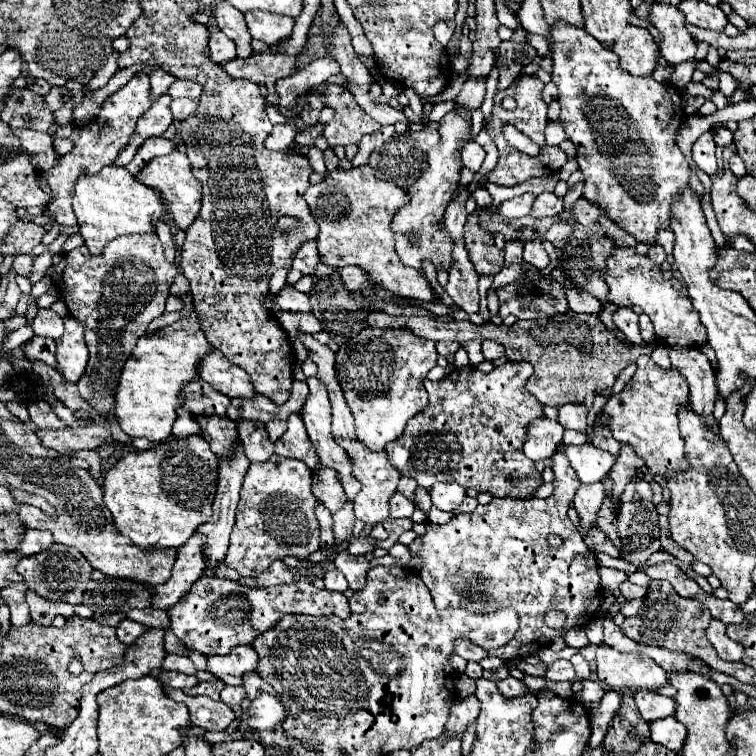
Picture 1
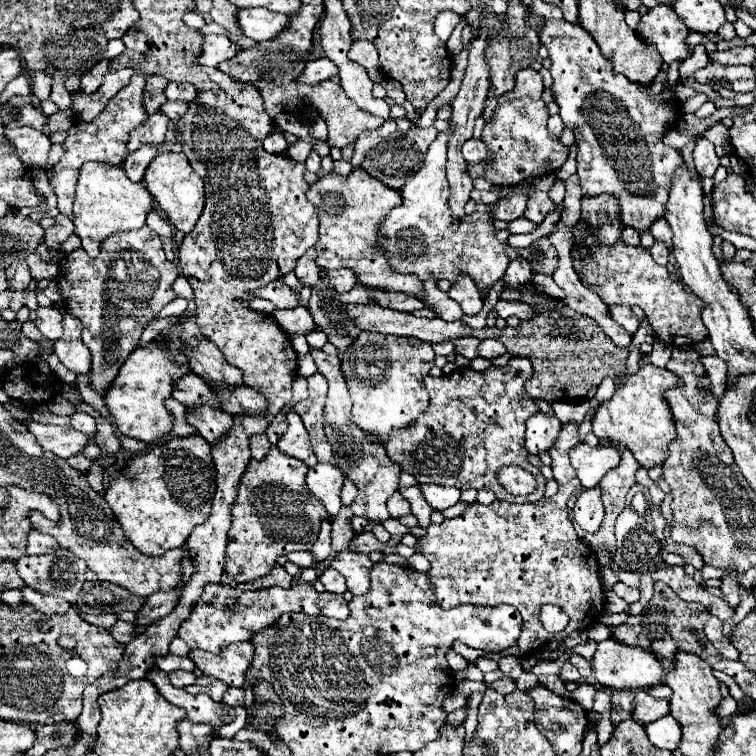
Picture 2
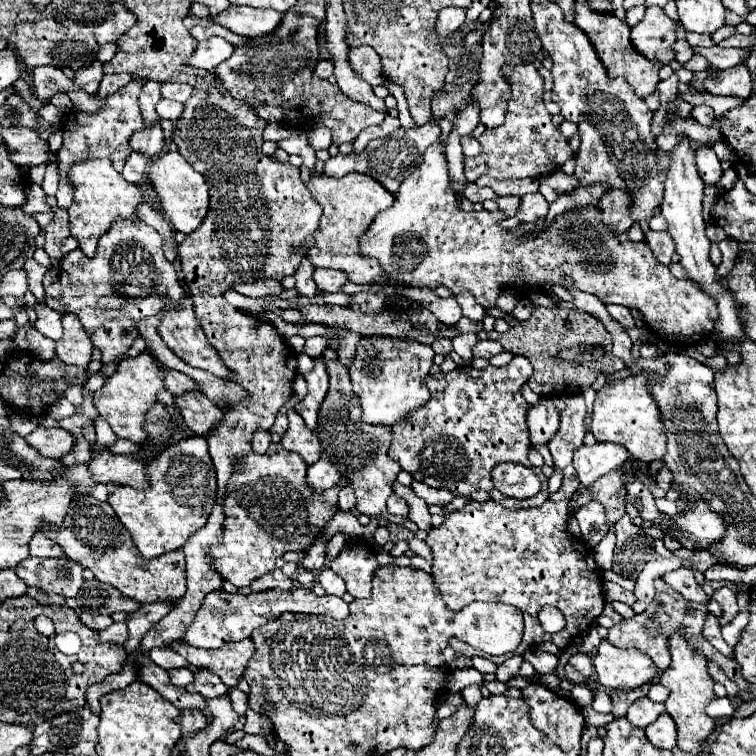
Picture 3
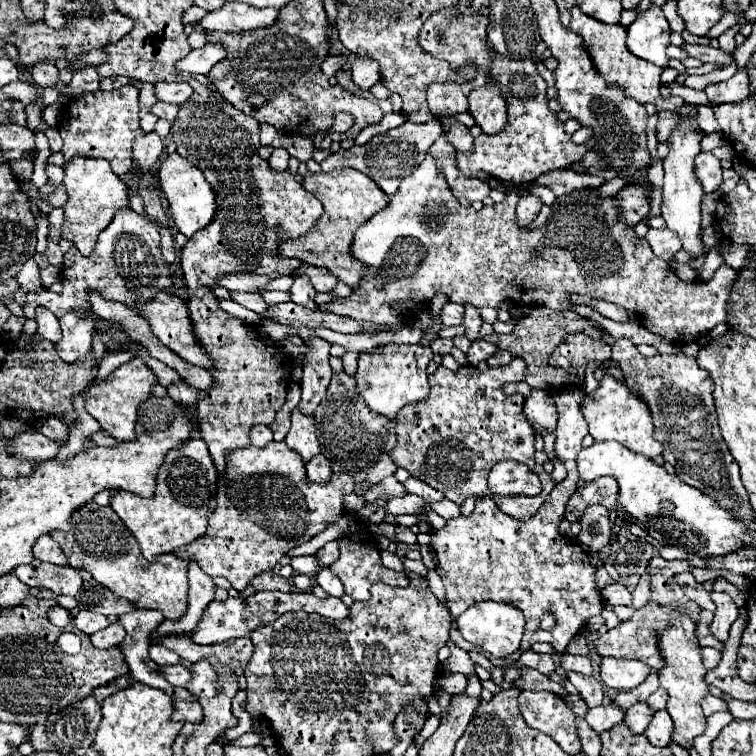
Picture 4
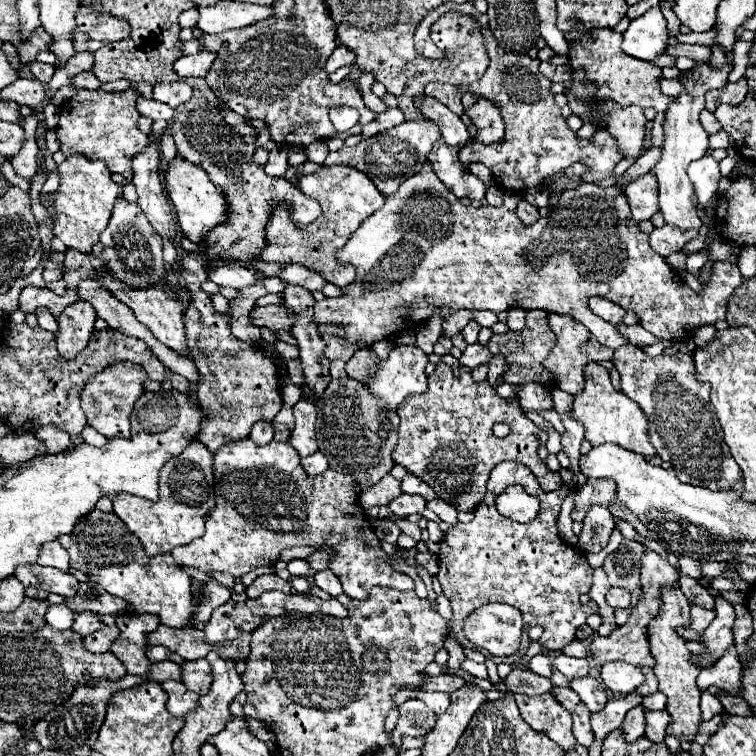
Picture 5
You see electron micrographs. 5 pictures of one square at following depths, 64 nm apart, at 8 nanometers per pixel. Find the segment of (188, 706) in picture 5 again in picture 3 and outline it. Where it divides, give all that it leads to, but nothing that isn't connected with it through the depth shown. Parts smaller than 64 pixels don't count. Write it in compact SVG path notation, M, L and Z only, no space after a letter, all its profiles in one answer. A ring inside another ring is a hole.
M182 712L180 726L182 726L182 736L188 738L190 734L204 730L208 726L208 720L204 720L204 716L192 716L190 712Z

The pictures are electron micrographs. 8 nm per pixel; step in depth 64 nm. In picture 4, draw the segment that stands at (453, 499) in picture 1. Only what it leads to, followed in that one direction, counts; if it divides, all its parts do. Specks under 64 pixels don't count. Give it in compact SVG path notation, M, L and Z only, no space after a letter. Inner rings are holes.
M408 478L406 480L406 490L410 492L410 494L416 494L416 496L420 496L420 498L424 498L428 504L432 504L432 502L438 502L438 500L442 500L444 498L444 494L442 492L438 492L438 490L434 490L432 486L428 486L428 484L424 484L422 480L416 480L416 478Z

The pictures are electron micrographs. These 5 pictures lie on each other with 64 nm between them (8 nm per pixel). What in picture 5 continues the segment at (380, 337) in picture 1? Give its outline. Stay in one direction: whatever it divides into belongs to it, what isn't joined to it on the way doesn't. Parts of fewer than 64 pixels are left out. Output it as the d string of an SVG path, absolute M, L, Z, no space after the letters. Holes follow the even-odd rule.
M406 344L394 346L392 352L388 354L388 358L380 358L378 364L368 370L370 378L364 380L364 386L386 408L396 410L410 394L422 394L422 392L428 390L426 374L424 374L426 364L428 364L428 354L424 354L418 346L406 346Z

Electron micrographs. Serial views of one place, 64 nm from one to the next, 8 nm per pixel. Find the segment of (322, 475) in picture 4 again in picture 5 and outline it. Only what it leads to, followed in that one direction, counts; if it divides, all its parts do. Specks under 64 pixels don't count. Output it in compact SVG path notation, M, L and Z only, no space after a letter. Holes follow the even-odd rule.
M316 452L312 456L302 458L302 466L304 466L308 476L320 476L320 474L324 474L328 470L328 460L326 460L326 456L322 452Z

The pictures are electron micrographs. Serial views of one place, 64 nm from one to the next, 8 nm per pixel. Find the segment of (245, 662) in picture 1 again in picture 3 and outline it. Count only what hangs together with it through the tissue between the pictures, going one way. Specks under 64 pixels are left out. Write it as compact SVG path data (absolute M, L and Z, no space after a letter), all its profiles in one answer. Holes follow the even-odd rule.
M250 638L240 640L240 642L228 642L226 646L218 648L216 652L192 648L184 642L176 642L170 648L176 650L180 656L184 656L192 666L210 670L216 676L220 676L220 680L230 688L238 686L238 682L242 680L242 674L246 670L246 664L254 654L254 644Z

